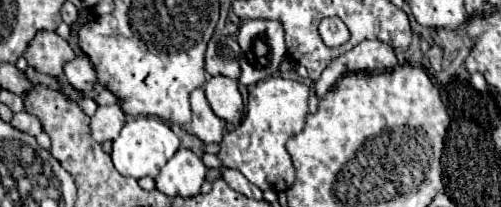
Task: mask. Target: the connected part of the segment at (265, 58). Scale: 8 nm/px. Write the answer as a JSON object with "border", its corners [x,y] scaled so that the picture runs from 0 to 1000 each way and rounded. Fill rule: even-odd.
{"border":[[[491,92],[479,111],[475,208],[483,227],[479,275],[479,401],[503,411],[555,343],[567,266],[567,130],[543,92]]]}

